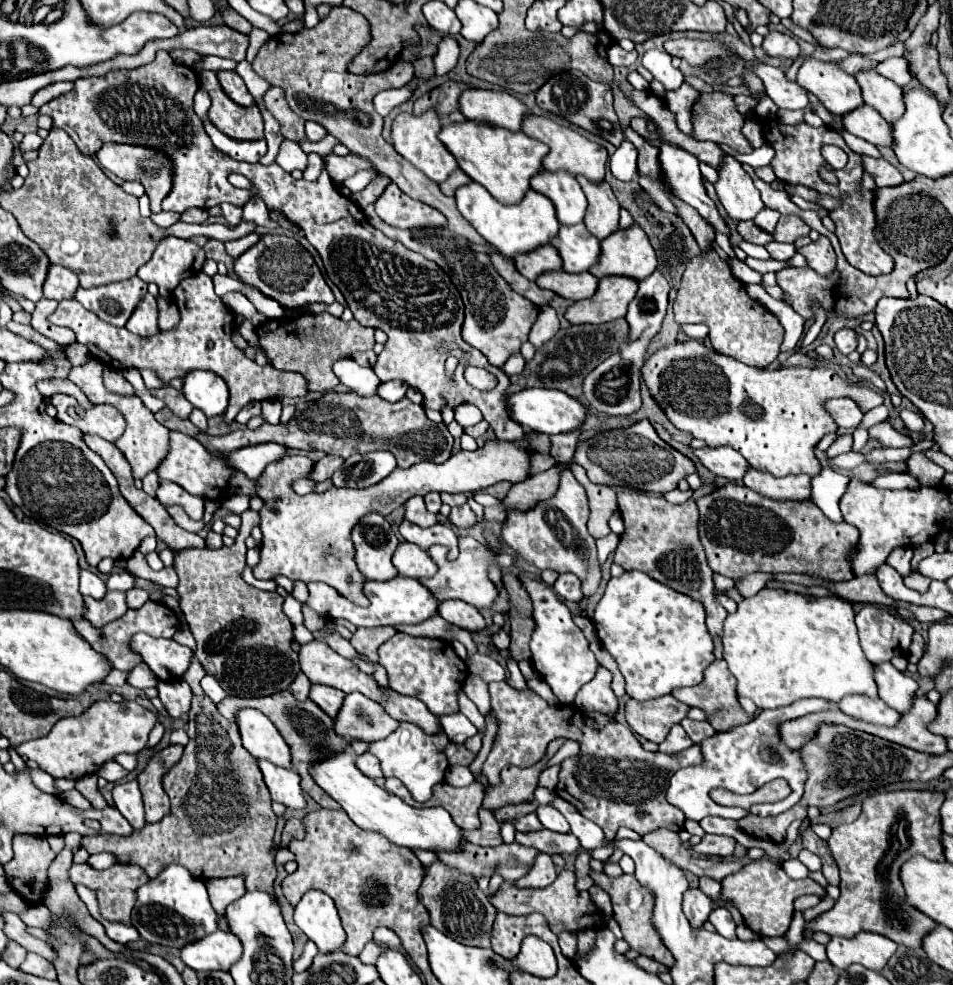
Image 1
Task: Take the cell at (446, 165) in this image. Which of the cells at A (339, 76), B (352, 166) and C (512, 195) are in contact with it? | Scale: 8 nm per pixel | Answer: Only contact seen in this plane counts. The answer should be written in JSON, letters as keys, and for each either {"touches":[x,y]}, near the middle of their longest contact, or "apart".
{"A":{"touches":[413,165]},"B":"apart","C":{"touches":[446,147]}}

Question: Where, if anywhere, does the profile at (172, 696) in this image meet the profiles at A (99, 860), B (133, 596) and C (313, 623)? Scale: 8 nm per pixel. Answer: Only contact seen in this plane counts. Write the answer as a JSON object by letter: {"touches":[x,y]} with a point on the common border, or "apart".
{"A":"apart","B":"apart","C":"apart"}

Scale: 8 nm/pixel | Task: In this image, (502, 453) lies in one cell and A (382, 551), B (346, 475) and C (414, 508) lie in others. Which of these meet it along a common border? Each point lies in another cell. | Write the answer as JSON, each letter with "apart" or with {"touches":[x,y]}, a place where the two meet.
{"A":{"touches":[352,540]},"B":{"touches":[369,485]},"C":{"touches":[411,497]}}

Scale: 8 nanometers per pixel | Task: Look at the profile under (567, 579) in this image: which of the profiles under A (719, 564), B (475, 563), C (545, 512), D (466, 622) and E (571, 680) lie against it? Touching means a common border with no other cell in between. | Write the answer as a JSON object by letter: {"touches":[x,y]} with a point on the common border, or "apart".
{"A":"apart","B":"apart","C":{"touches":[577,578]},"D":"apart","E":{"touches":[557,593]}}

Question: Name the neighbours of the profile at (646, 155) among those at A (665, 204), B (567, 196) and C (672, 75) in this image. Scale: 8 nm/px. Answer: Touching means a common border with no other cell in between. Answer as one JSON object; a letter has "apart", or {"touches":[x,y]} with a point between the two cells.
{"A":{"touches":[650,176]},"B":"apart","C":"apart"}

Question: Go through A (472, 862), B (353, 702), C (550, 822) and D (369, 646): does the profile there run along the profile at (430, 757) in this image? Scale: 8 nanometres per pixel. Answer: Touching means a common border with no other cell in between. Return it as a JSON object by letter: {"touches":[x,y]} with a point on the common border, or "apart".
{"A":"apart","B":{"touches":[386,736]},"C":"apart","D":"apart"}

